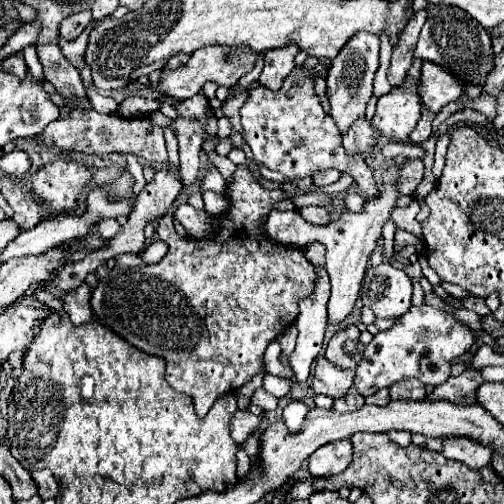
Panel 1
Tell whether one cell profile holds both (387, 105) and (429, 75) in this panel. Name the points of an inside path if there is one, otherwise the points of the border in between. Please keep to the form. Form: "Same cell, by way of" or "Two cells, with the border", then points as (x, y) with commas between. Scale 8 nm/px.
Two cells, with the border (421, 109), (420, 95), (417, 95), (417, 89), (420, 77), (420, 68), (422, 67), (423, 61)

